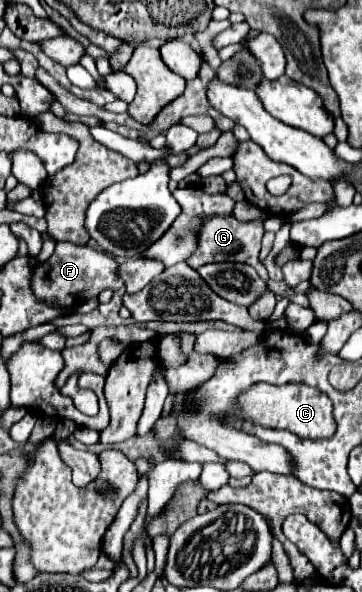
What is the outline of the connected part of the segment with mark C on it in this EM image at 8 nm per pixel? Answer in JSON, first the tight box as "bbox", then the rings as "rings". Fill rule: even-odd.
{"bbox":[237,384,337,438],"rings":[[[257,384],[249,392],[239,396],[237,414],[261,426],[291,430],[293,434],[305,438],[329,438],[329,434],[333,434],[333,430],[337,428],[333,420],[333,402],[329,400],[329,396],[305,384],[285,384],[285,386]]]}

